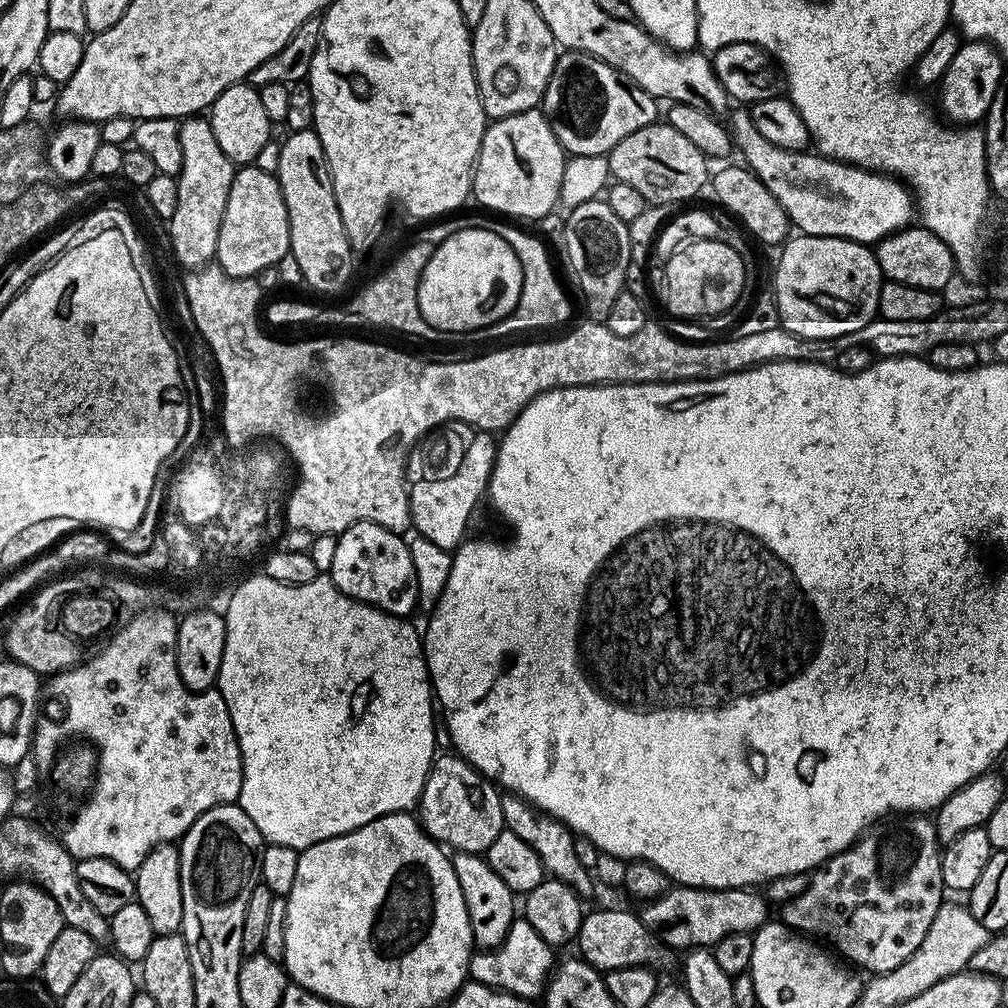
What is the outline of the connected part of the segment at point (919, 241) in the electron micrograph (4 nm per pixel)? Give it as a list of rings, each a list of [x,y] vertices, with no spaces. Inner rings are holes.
[[[923,226],[899,228],[897,232],[882,237],[875,244],[874,251],[881,277],[884,280],[902,282],[902,286],[918,286],[922,290],[943,293],[944,287],[951,282],[952,275],[955,277],[958,272],[956,256],[950,246],[946,246],[946,242],[938,238],[938,234]]]

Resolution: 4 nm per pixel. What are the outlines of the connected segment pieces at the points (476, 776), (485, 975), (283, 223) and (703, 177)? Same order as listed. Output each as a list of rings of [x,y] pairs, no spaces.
[[[440,754],[432,761],[432,770],[428,773],[420,795],[418,819],[424,831],[441,846],[447,846],[456,852],[487,853],[490,842],[494,842],[494,838],[498,838],[498,834],[505,831],[502,802],[500,801],[501,789],[493,781],[485,778],[482,773],[477,772],[460,755],[451,755]]]
[[[518,918],[510,926],[506,938],[496,948],[476,950],[472,953],[472,961],[468,963],[468,975],[475,983],[484,984],[487,988],[498,988],[502,992],[509,992],[511,996],[521,996],[523,1000],[535,1001],[543,997],[544,989],[554,971],[554,948],[547,944],[540,936],[538,930],[525,918]]]
[[[254,166],[237,167],[230,198],[226,198],[226,214],[222,214],[222,226],[218,230],[215,263],[231,276],[255,277],[266,266],[279,265],[289,252],[288,215],[279,180],[273,173]]]
[[[657,122],[650,126],[642,127],[633,134],[618,142],[607,155],[610,176],[617,182],[633,186],[642,194],[645,203],[649,205],[668,204],[676,206],[679,200],[688,200],[696,196],[700,191],[705,191],[710,180],[709,161],[700,153],[698,146],[693,146],[683,134],[678,134],[674,126],[667,122]]]

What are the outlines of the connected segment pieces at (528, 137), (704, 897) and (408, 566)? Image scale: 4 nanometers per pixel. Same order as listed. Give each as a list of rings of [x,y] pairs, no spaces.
[[[539,107],[522,114],[510,114],[501,120],[491,121],[484,129],[476,170],[472,174],[472,196],[482,207],[489,208],[492,214],[505,212],[508,216],[525,216],[528,220],[536,220],[546,215],[552,207],[557,207],[565,163],[564,147],[558,142],[554,130],[548,125],[548,117]]]
[[[672,886],[669,887],[667,892],[662,893],[657,900],[647,901],[641,908],[644,909],[639,909],[640,921],[660,939],[661,944],[669,949],[711,949],[712,945],[722,942],[722,938],[726,938],[726,934],[731,932],[755,933],[756,929],[769,923],[770,920],[770,916],[768,916],[769,901],[759,891],[752,888],[686,888]]]
[[[359,520],[357,524],[350,525],[345,532],[336,536],[336,549],[330,578],[342,594],[361,600],[363,604],[371,604],[373,608],[380,608],[392,616],[408,618],[411,617],[412,611],[417,611],[418,578],[414,574],[414,561],[410,558],[408,540],[401,533],[386,530],[373,520]]]

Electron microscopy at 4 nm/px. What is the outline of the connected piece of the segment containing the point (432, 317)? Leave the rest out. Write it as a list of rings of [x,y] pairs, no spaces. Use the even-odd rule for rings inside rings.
[[[461,226],[433,247],[430,262],[426,262],[426,270],[422,270],[418,306],[422,318],[426,318],[437,333],[443,334],[447,328],[476,328],[476,324],[488,324],[488,320],[496,320],[500,312],[508,312],[512,300],[516,300],[516,288],[520,288],[520,268],[516,268],[516,260],[512,260],[512,252],[508,252],[504,240],[496,240],[496,236],[488,236],[488,232],[472,232],[467,226]]]

